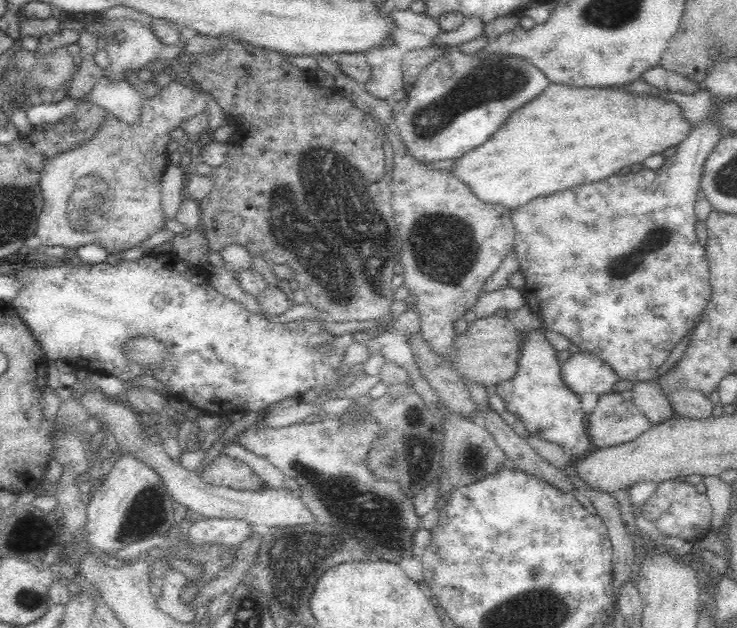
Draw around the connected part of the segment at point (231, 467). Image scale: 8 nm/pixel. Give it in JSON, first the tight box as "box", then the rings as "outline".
{"box":[198,453,265,491],"outline":[[[222,453],[198,474],[208,485],[248,491],[265,488],[260,476],[255,474],[250,466],[240,462],[240,459],[236,460]]]}

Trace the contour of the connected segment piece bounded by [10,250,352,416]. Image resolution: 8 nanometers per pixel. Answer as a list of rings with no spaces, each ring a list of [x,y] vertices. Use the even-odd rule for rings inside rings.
[[[159,250],[156,254],[142,256],[138,260],[118,259],[116,264],[100,262],[99,264],[78,264],[78,266],[22,266],[22,268],[14,272],[13,276],[21,282],[21,287],[10,303],[17,312],[17,315],[26,323],[34,338],[40,343],[49,362],[52,363],[62,358],[71,366],[85,369],[91,374],[102,370],[117,376],[120,380],[130,380],[130,378],[138,378],[138,376],[149,376],[163,386],[161,390],[167,394],[167,398],[187,401],[190,406],[195,407],[201,412],[226,416],[234,412],[264,411],[271,404],[280,402],[286,398],[301,398],[301,395],[307,390],[310,390],[310,388],[316,392],[334,394],[336,390],[340,392],[344,388],[342,378],[346,378],[352,372],[352,367],[348,368],[346,366],[346,368],[342,368],[342,362],[346,358],[346,350],[332,349],[327,353],[316,351],[320,346],[332,344],[334,338],[336,338],[336,335],[324,329],[324,322],[316,318],[301,318],[300,320],[276,323],[268,320],[262,314],[249,313],[240,302],[232,300],[232,298],[227,298],[210,285],[208,282],[209,275],[204,266],[200,268],[196,266],[190,267],[184,264],[183,260],[176,255],[172,253],[168,254],[163,250]],[[138,336],[151,336],[151,338],[164,345],[165,350],[167,350],[167,357],[164,357],[163,367],[142,367],[142,365],[138,365],[138,363],[134,363],[134,361],[130,361],[126,357],[126,353],[124,353],[126,342],[130,338],[138,338]]]

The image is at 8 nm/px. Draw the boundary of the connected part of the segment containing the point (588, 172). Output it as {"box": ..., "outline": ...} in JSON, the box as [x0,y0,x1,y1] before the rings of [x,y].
{"box":[446,83,692,210],"outline":[[[549,83],[544,92],[508,117],[507,124],[484,144],[456,158],[452,170],[446,171],[462,178],[480,201],[514,210],[533,198],[616,175],[626,166],[644,162],[647,156],[663,153],[668,146],[677,146],[692,129],[682,108],[658,95],[638,94],[618,86],[590,88]]]}

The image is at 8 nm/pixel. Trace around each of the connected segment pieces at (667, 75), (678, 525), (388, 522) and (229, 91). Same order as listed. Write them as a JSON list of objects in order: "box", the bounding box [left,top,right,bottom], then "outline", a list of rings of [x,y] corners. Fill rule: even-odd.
[{"box":[640,67,703,94],"outline":[[[654,67],[646,70],[640,76],[654,88],[663,92],[683,92],[684,94],[694,94],[703,88],[702,84],[684,77],[676,72],[664,69],[664,67]]]},{"box":[639,480,713,543],"outline":[[[666,480],[658,485],[658,490],[639,508],[644,519],[656,525],[656,529],[670,538],[697,543],[711,531],[713,518],[712,505],[705,494],[697,492],[695,486],[688,482]]]},{"box":[236,396,422,563],"outline":[[[364,396],[356,398],[354,402],[347,408],[347,412],[353,412],[355,419],[352,421],[342,421],[337,415],[325,416],[321,419],[312,418],[311,420],[290,424],[282,428],[270,428],[262,426],[257,428],[250,425],[250,428],[236,434],[238,437],[238,445],[243,445],[255,455],[262,459],[268,460],[272,465],[277,467],[284,478],[294,479],[298,481],[303,505],[310,510],[314,516],[316,523],[336,526],[336,529],[342,528],[346,530],[350,536],[357,538],[371,552],[370,558],[378,561],[386,561],[398,563],[402,558],[412,558],[412,544],[414,544],[414,535],[421,528],[422,520],[417,516],[416,507],[414,507],[413,498],[407,496],[407,492],[399,482],[391,482],[391,480],[382,480],[376,478],[370,472],[370,464],[368,464],[368,450],[372,448],[372,442],[378,440],[378,436],[384,436],[386,429],[380,425],[378,417],[372,415],[372,411],[366,407],[373,398]]]},{"box":[188,41,401,328],"outline":[[[245,41],[226,42],[220,50],[212,54],[197,56],[189,64],[188,74],[197,83],[197,88],[212,94],[226,116],[241,115],[244,126],[248,126],[250,138],[240,136],[238,132],[228,142],[225,161],[217,167],[213,167],[210,176],[213,180],[212,190],[199,202],[201,210],[201,227],[204,229],[209,248],[220,251],[229,244],[241,244],[245,246],[253,256],[262,257],[273,265],[286,265],[295,274],[295,287],[304,290],[308,304],[315,306],[320,312],[327,314],[329,319],[336,322],[348,322],[353,320],[378,320],[381,328],[390,328],[395,323],[396,316],[390,312],[395,290],[392,288],[392,276],[394,265],[400,263],[401,242],[398,236],[393,208],[391,207],[390,183],[386,182],[386,162],[384,161],[383,138],[380,137],[380,127],[370,112],[360,110],[348,98],[342,98],[338,90],[329,87],[320,88],[304,76],[298,76],[300,68],[291,64],[287,58],[278,52],[262,49]]]}]

